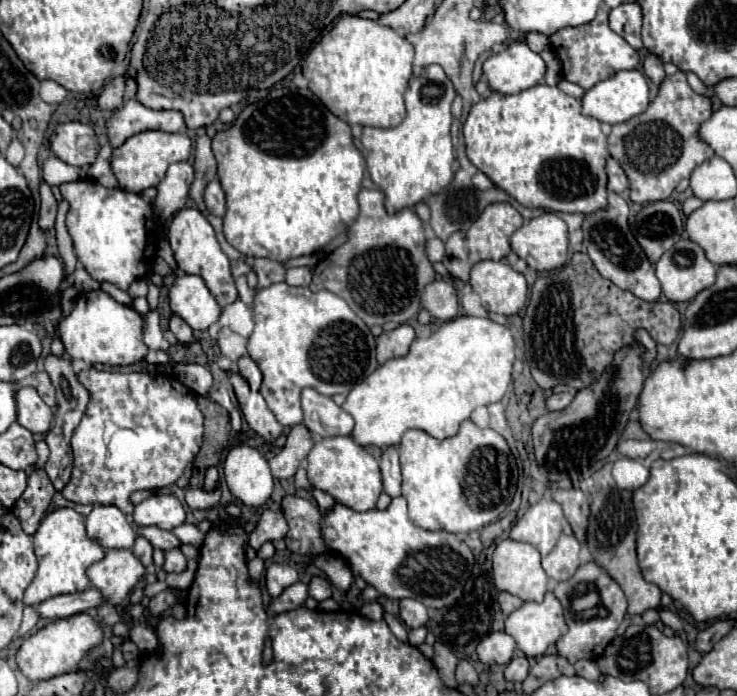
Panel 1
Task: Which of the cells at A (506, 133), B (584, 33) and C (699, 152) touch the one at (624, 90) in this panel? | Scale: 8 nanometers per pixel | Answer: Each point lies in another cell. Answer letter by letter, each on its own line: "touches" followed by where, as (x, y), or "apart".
A: touches (589, 115)
B: touches (611, 75)
C: touches (632, 117)

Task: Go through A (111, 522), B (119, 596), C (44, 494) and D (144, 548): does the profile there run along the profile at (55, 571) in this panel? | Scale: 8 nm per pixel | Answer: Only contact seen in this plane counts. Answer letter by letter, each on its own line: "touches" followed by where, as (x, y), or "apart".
A: touches (92, 537)
B: touches (91, 565)
C: touches (39, 524)
D: apart

